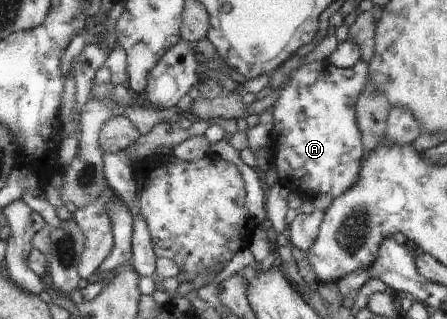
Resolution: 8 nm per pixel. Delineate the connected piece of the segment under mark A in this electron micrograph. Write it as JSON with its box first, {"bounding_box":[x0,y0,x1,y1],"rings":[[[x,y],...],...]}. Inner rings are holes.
{"bounding_box":[267,60,367,197],"rings":[[[326,60],[306,63],[293,70],[293,76],[287,80],[287,86],[281,90],[271,106],[271,122],[267,128],[267,137],[273,148],[273,164],[280,182],[293,184],[299,192],[329,194],[338,197],[349,190],[359,174],[359,158],[364,148],[361,134],[355,126],[355,100],[361,94],[367,82],[367,63],[359,61],[351,68],[341,69]]]}

